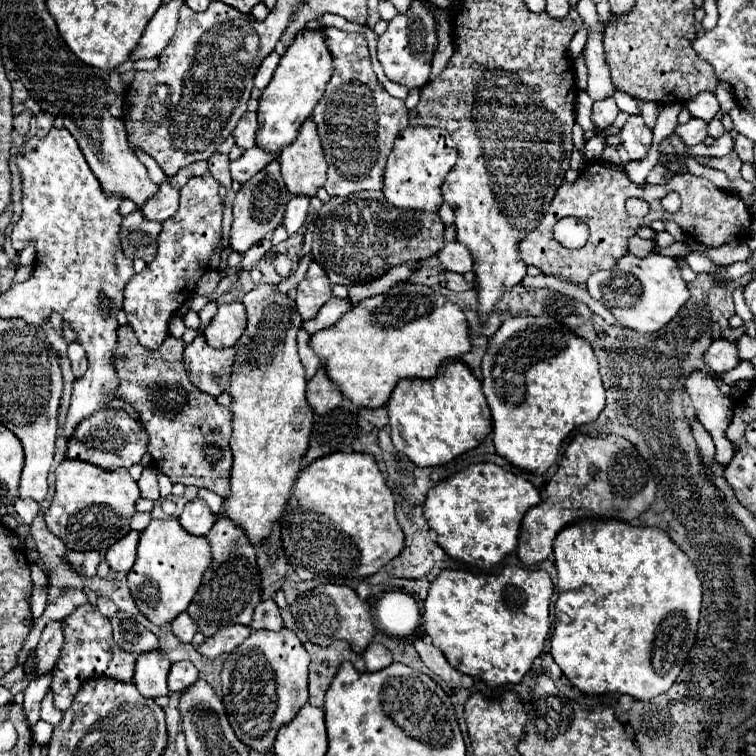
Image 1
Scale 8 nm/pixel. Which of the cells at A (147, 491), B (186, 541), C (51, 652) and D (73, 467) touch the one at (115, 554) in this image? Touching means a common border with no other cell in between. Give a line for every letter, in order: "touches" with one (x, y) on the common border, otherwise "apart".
A: apart
B: touches (135, 555)
C: apart
D: touches (119, 540)

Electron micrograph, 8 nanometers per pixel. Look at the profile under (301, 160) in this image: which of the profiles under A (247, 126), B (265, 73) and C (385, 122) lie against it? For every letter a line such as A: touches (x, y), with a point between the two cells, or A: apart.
A: apart
B: apart
C: touches (322, 149)

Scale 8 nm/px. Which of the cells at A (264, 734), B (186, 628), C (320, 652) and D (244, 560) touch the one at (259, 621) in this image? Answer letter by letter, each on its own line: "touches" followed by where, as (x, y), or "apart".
A: touches (270, 629)
B: apart
C: apart
D: touches (252, 613)

